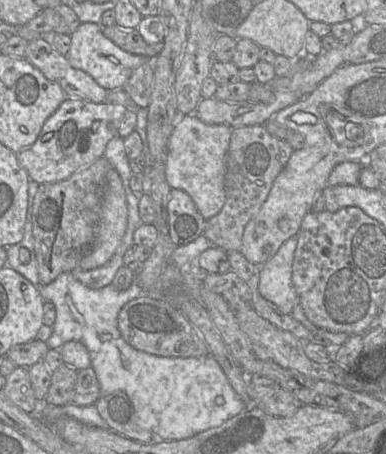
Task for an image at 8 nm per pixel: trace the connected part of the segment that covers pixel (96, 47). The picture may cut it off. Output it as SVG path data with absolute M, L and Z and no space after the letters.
M80 23L70 35L71 46L66 57L72 67L89 74L104 89L122 89L132 72L149 59L122 50L103 34L102 28L100 23Z

